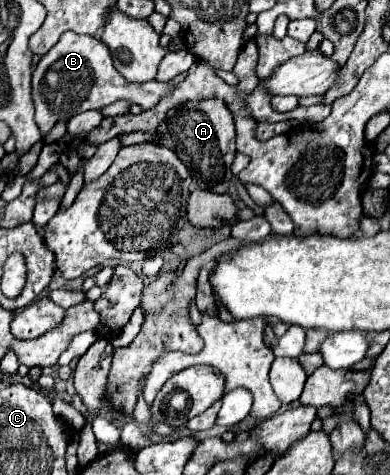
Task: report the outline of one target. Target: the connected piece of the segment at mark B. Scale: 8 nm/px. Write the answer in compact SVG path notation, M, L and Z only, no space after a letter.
M65 32L59 42L39 60L33 70L33 102L35 102L35 122L45 138L57 122L67 122L71 116L85 110L101 110L117 100L127 100L141 106L143 110L153 108L161 96L171 92L173 86L167 82L145 82L127 84L111 62L109 48L87 34Z

